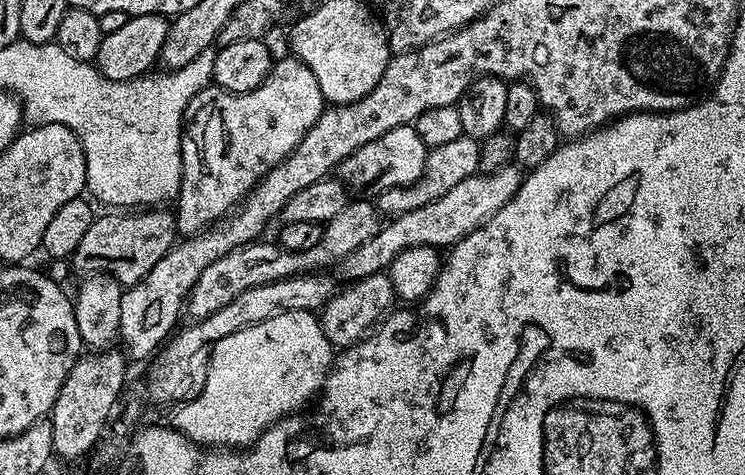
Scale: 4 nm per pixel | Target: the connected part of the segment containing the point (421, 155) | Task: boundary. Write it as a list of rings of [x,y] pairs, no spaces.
[[[403,124],[382,134],[382,138],[374,138],[374,142],[366,142],[366,146],[358,146],[358,150],[350,154],[350,158],[336,167],[335,175],[345,188],[356,194],[368,194],[368,191],[375,194],[390,186],[413,184],[422,174],[428,149],[422,138],[418,138],[415,126]]]

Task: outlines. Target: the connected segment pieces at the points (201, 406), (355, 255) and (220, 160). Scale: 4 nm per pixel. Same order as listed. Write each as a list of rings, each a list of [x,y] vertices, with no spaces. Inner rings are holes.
[[[287,312],[286,314],[278,314],[276,318],[266,318],[266,322],[258,322],[254,326],[246,326],[242,330],[238,330],[234,334],[222,338],[212,346],[212,354],[208,358],[208,367],[203,373],[203,376],[205,375],[204,385],[201,386],[200,393],[189,404],[181,403],[179,405],[181,408],[176,412],[174,427],[177,432],[190,437],[194,443],[201,446],[219,446],[225,450],[247,449],[263,434],[266,428],[269,428],[276,421],[283,420],[289,414],[299,413],[303,409],[300,407],[312,395],[315,397],[323,389],[324,378],[328,375],[328,369],[332,367],[333,363],[334,349],[330,341],[326,338],[326,334],[322,330],[317,313],[315,312]]]
[[[510,163],[502,170],[479,171],[475,176],[462,178],[462,182],[458,182],[458,186],[454,186],[447,194],[442,194],[442,198],[434,198],[434,202],[429,202],[427,206],[418,206],[418,210],[410,210],[381,223],[378,234],[374,234],[370,242],[362,242],[362,246],[350,250],[346,258],[335,264],[335,275],[344,282],[361,280],[388,269],[394,258],[402,254],[402,250],[414,246],[430,246],[437,250],[451,248],[459,240],[466,238],[466,234],[481,228],[490,217],[498,214],[498,210],[502,210],[502,206],[506,206],[506,202],[510,202],[510,198],[518,194],[524,177],[525,173],[515,163]]]
[[[291,54],[285,56],[285,60],[277,59],[273,63],[270,74],[254,90],[228,92],[225,88],[209,86],[188,101],[180,133],[180,195],[174,208],[176,231],[181,237],[196,236],[224,219],[265,174],[296,149],[306,130],[324,112],[326,101],[310,66]]]

